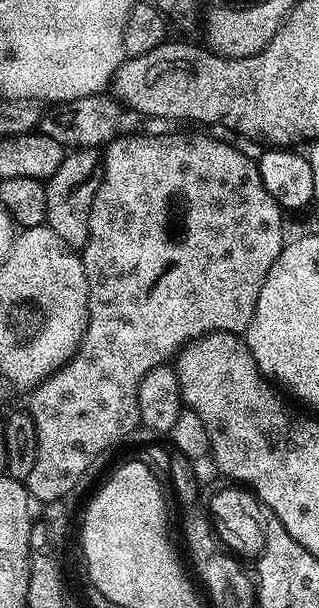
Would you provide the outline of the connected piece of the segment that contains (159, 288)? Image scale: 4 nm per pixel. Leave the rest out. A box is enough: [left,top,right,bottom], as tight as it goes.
[27,132,287,503]

